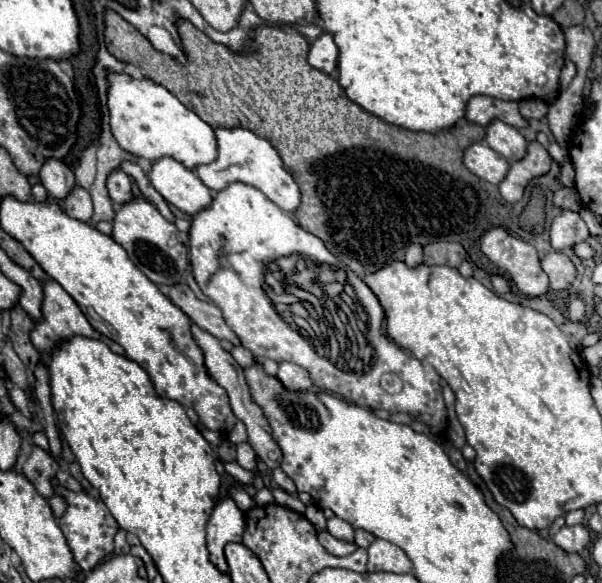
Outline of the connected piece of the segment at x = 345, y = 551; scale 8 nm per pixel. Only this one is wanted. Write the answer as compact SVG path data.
M320 531L320 533L318 533L318 539L320 539L322 547L324 547L324 549L326 549L330 555L336 555L336 557L350 555L350 553L356 549L356 545L346 543L346 541L340 541L340 539L332 537L328 531Z

